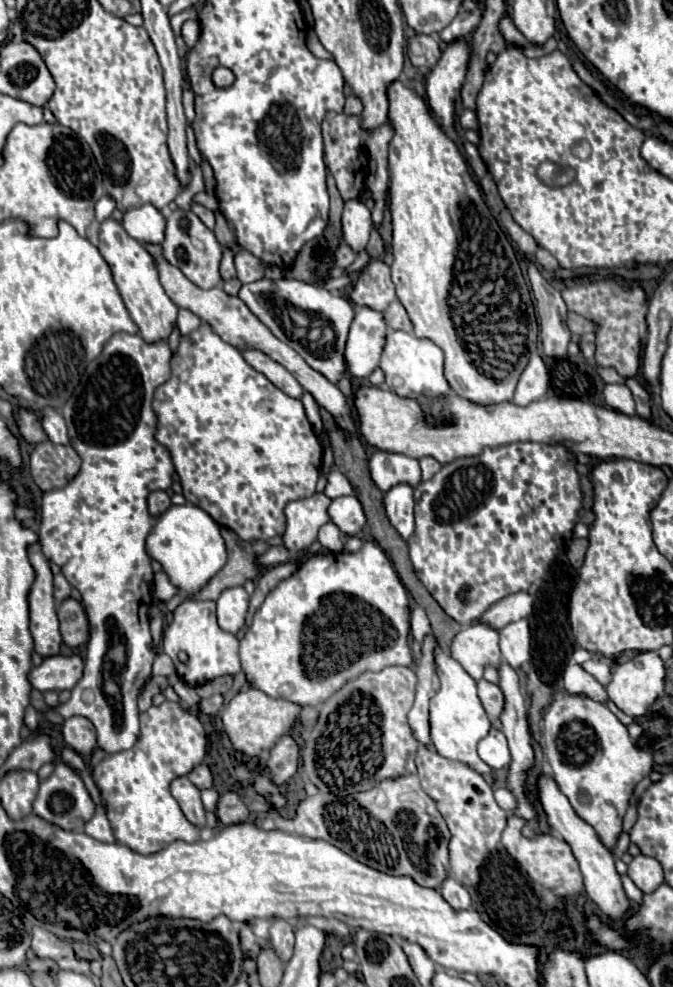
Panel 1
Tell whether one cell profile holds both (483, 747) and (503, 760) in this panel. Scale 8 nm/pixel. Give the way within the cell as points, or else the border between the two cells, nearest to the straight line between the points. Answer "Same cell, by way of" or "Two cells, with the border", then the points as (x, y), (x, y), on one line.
Same cell, by way of (491, 757)

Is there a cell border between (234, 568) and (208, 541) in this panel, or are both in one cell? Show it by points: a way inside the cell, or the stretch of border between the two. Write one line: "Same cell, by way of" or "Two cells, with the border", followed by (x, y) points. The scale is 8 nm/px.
Two cells, with the border (181, 593), (195, 594), (198, 590), (205, 587), (210, 578), (213, 578), (226, 564), (227, 552), (221, 535), (221, 527)

